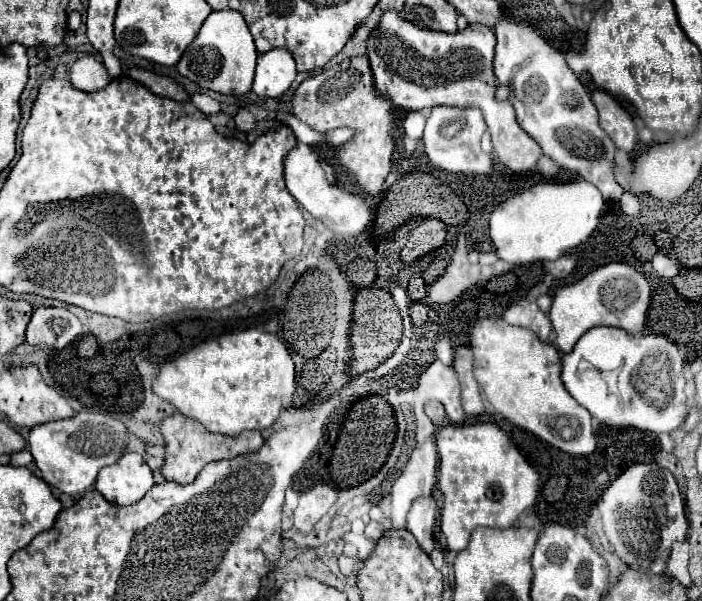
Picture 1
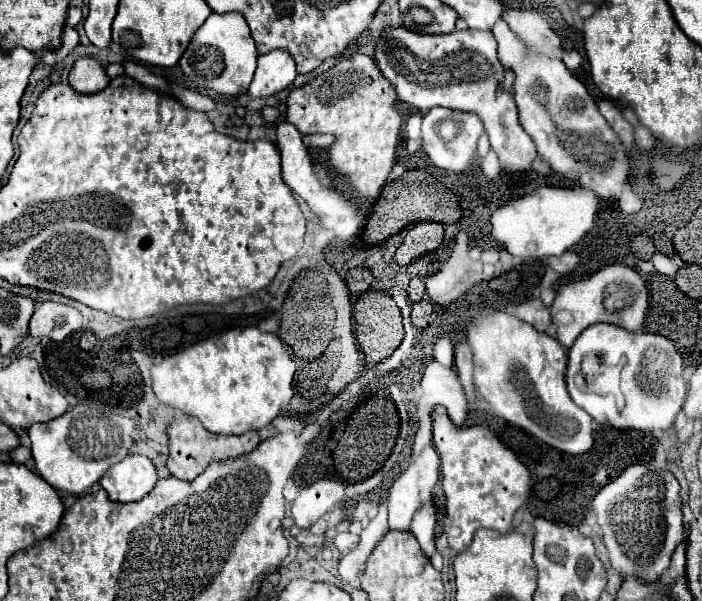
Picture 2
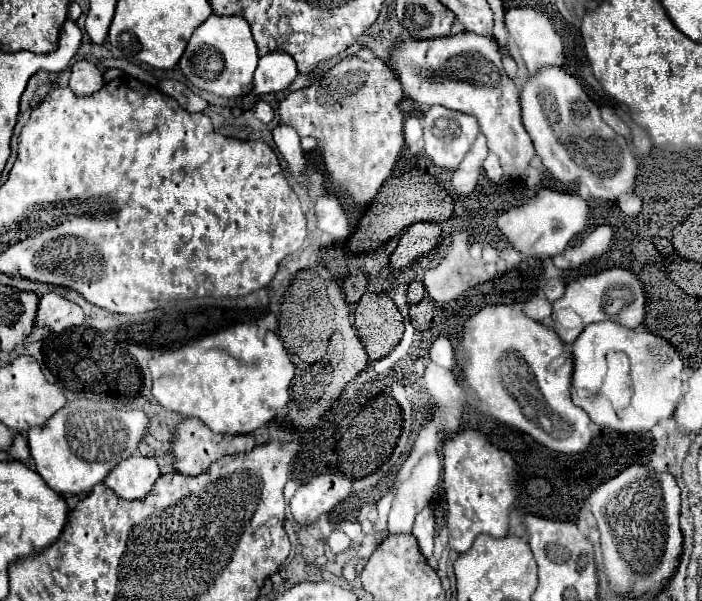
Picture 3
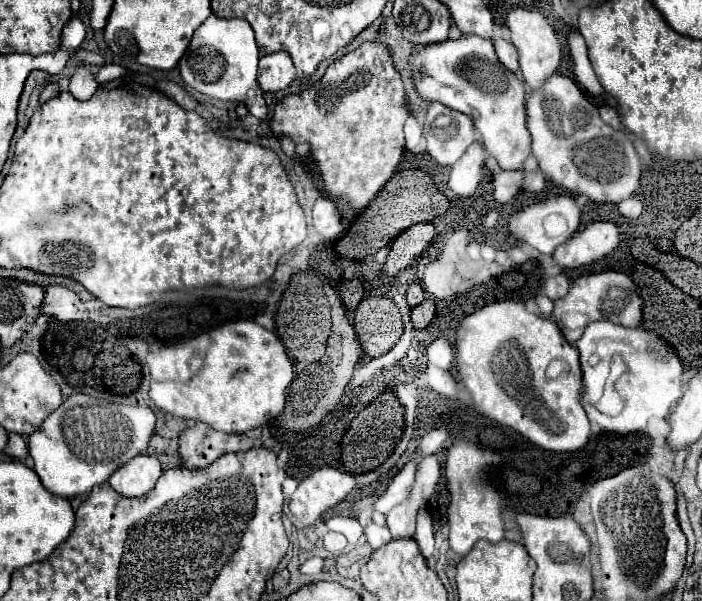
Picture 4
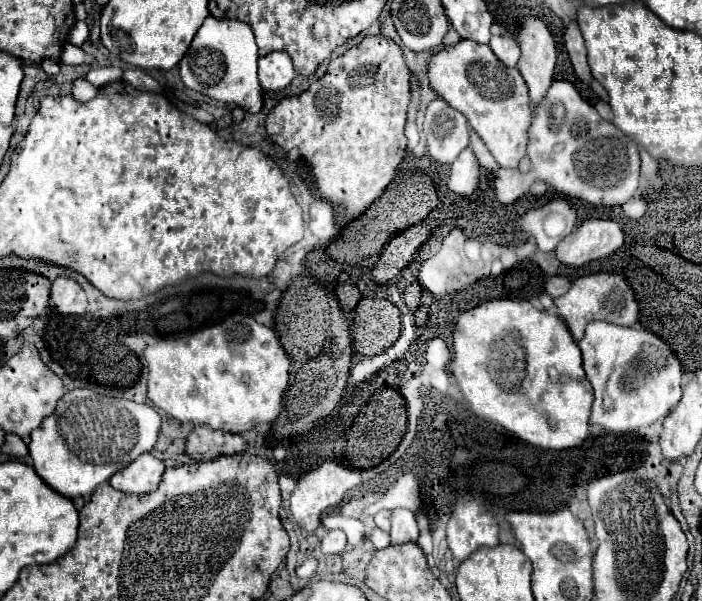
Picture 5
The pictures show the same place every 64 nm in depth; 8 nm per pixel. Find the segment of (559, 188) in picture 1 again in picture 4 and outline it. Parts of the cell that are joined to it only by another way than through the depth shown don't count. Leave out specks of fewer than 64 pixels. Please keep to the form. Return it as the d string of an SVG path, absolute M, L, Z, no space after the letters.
M550 196L546 200L530 204L528 208L510 216L508 230L516 240L528 244L530 248L534 248L542 254L554 254L554 250L560 244L564 244L578 230L580 216L582 216L582 210L572 196Z

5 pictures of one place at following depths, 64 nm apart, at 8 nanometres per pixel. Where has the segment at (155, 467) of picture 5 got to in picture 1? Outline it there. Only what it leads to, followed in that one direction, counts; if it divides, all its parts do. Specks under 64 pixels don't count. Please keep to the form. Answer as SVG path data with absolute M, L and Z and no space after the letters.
M136 452L122 454L112 466L102 468L96 478L96 490L114 506L136 504L152 486L152 470Z

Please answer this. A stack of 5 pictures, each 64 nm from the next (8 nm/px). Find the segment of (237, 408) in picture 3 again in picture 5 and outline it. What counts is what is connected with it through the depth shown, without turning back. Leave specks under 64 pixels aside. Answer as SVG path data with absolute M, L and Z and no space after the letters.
M234 313L220 324L176 340L158 340L144 350L148 360L148 398L176 420L206 424L242 434L262 422L274 422L290 378L290 360L278 336L254 318Z

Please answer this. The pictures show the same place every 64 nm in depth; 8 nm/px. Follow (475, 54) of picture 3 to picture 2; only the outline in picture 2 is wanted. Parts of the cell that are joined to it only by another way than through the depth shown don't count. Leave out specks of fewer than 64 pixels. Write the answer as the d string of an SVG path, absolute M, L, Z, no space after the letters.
M386 26L382 38L376 40L374 62L380 70L380 74L386 80L390 80L390 84L396 88L400 102L406 102L418 110L444 106L444 108L452 108L452 110L480 114L486 134L490 136L490 146L498 154L500 166L508 172L524 172L530 168L530 160L534 160L534 142L518 122L518 110L514 104L514 96L510 92L504 92L500 86L504 76L502 76L502 66L498 66L496 40L494 40L492 32L454 30L450 34L430 36L430 34L412 32L404 26Z

